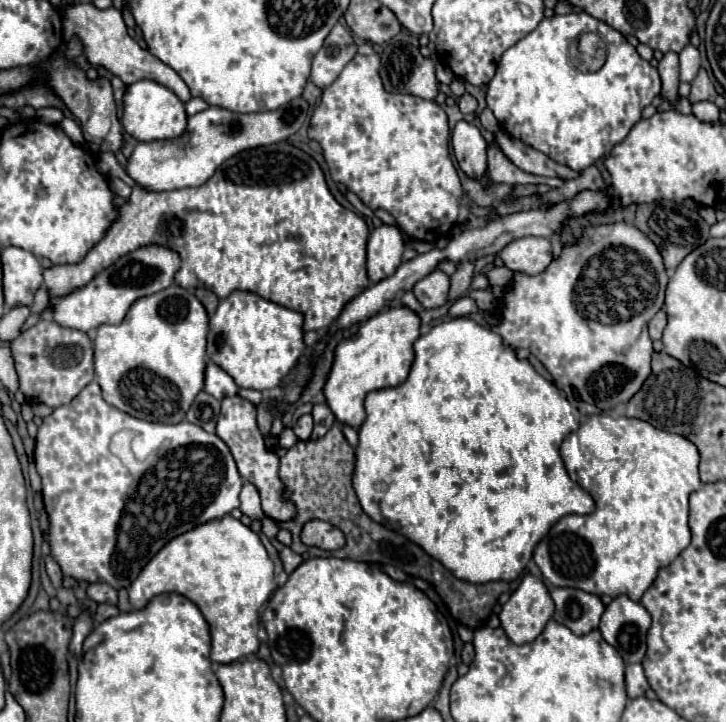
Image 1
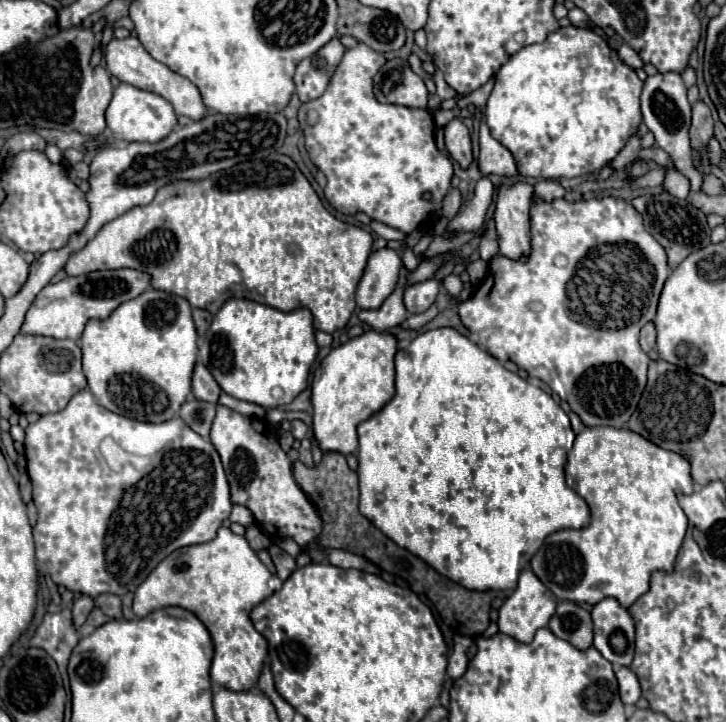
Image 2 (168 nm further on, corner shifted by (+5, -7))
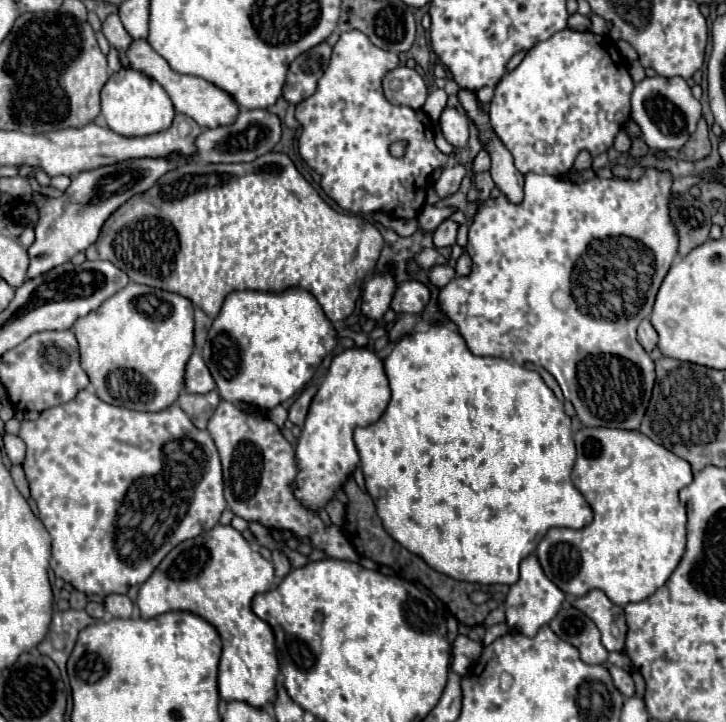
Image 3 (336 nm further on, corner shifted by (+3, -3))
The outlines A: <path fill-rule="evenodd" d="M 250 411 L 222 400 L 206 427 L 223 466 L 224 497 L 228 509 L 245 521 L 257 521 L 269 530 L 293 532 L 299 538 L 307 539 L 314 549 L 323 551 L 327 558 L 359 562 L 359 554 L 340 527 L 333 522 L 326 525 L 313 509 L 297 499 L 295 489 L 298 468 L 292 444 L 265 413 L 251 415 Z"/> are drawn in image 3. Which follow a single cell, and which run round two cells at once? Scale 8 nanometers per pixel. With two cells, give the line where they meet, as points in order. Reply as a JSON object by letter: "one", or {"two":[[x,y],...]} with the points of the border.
{"A":"one"}

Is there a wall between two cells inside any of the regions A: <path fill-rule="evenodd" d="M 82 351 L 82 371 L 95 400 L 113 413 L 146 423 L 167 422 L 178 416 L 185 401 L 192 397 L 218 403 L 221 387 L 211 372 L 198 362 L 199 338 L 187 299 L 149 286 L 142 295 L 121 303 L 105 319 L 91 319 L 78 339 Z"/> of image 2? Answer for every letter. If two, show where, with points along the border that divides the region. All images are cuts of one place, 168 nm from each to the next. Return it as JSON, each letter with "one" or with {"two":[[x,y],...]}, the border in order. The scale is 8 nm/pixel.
{"A":{"two":[[197,361],[193,365],[190,376],[191,396]]}}

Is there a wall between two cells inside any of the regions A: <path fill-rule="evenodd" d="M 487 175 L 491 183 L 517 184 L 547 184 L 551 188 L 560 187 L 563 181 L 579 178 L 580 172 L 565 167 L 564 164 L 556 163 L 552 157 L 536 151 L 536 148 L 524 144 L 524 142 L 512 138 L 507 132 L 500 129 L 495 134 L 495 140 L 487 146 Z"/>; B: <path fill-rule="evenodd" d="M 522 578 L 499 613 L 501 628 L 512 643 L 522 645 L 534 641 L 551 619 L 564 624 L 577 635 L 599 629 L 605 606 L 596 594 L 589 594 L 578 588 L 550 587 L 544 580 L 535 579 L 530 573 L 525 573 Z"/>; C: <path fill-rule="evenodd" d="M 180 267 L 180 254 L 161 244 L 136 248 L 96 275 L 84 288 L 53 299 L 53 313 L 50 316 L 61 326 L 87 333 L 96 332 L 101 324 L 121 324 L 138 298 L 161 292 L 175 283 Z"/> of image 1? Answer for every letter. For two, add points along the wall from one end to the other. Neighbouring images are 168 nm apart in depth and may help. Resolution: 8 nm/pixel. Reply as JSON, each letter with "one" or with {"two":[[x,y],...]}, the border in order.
{"A":{"two":[[495,139],[500,150],[521,170],[563,180]]},"B":{"two":[[550,587],[548,592],[554,605],[553,618]]},"C":"one"}

